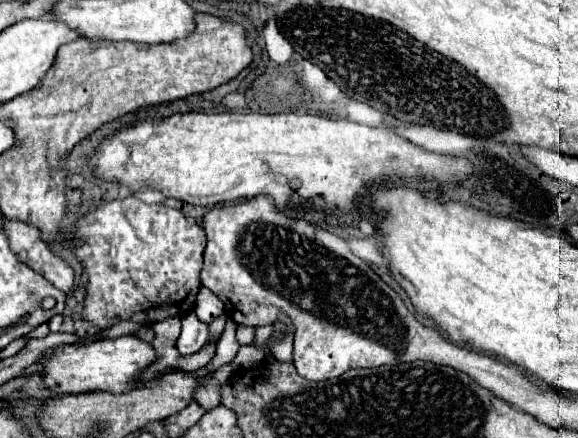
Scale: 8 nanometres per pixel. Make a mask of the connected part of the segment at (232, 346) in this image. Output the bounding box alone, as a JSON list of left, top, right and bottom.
[210,320,240,368]

